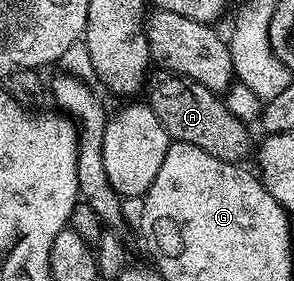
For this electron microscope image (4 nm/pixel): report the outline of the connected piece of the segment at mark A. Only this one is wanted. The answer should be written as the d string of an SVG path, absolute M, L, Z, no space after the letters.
M161 74L158 80L150 79L147 84L147 103L155 118L163 122L170 141L181 146L198 148L203 150L207 156L219 158L222 162L241 162L241 159L249 152L249 132L246 121L241 120L228 108L226 101L218 93L207 90L199 82L195 82L186 76L174 76L172 74Z

